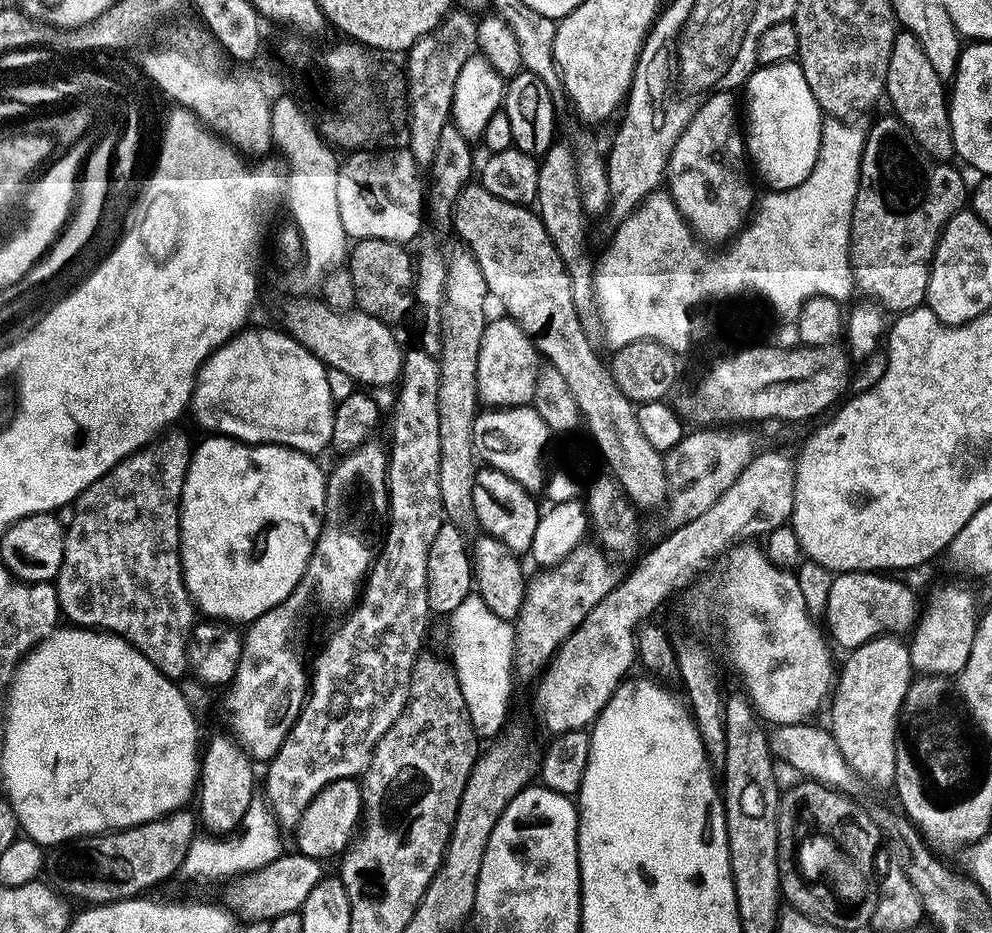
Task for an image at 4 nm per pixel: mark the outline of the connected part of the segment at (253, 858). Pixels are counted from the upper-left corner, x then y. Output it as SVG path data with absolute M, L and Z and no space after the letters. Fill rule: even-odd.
M258 798L256 800L256 808L250 806L250 810L246 814L248 828L239 825L238 831L235 834L225 835L223 838L208 838L212 840L200 840L201 838L193 839L191 848L186 853L186 864L192 872L200 880L228 880L231 876L244 876L261 872L267 868L269 864L276 861L276 832L281 827L276 823L276 816L272 809L268 806L267 799Z

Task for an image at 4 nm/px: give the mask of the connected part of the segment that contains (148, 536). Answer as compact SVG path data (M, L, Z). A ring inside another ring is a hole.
M184 440L172 444L149 464L140 464L120 480L116 493L97 510L88 512L67 529L68 553L60 572L60 610L77 628L99 630L121 636L133 644L153 666L173 682L188 672L188 643L196 628L198 609L184 581L184 560L180 556L180 506L188 477L190 448Z

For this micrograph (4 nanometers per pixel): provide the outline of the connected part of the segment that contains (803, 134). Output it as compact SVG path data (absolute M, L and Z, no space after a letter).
M796 62L761 67L753 72L747 92L746 156L751 167L756 167L772 192L789 192L802 186L814 174L814 166L818 166L826 123L804 71Z

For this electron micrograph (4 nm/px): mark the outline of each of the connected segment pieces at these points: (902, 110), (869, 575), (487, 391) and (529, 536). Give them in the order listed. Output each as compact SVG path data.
M904 30L894 42L894 54L890 54L888 71L887 99L892 99L891 111L899 116L900 121L908 128L909 134L935 158L945 162L956 156L956 147L952 137L950 122L950 92L946 82L934 70L929 55L922 48L922 42L913 32Z
M846 572L833 579L826 613L827 631L830 636L832 631L833 641L836 639L847 650L855 650L863 644L869 644L876 637L885 635L889 630L900 634L903 633L903 628L911 629L917 623L918 613L921 611L920 604L916 601L917 593L899 579L888 579L892 578L875 572Z
M493 319L484 331L484 341L478 362L480 399L485 405L497 408L526 408L535 402L535 390L541 379L542 352L537 341L515 320Z
M484 468L477 473L474 486L475 523L484 527L483 531L506 545L517 554L531 553L532 543L537 533L542 508L536 505L537 497L523 488L514 478L496 469Z

